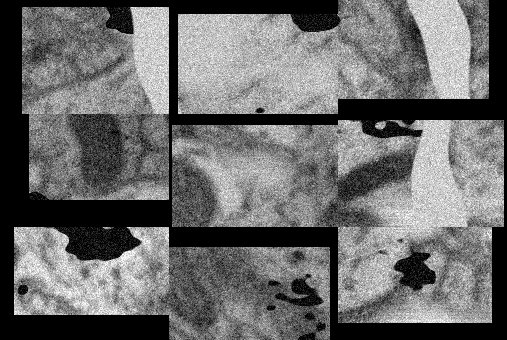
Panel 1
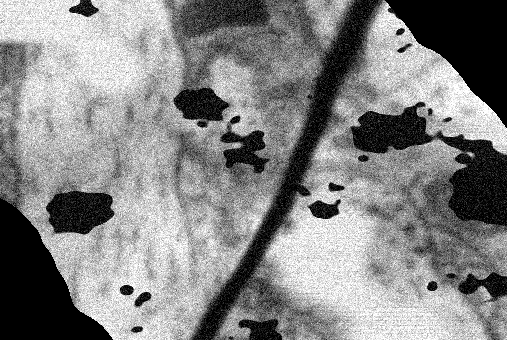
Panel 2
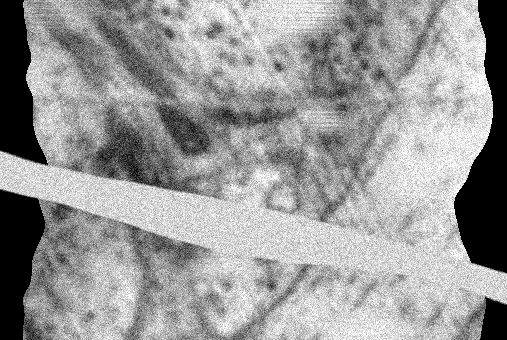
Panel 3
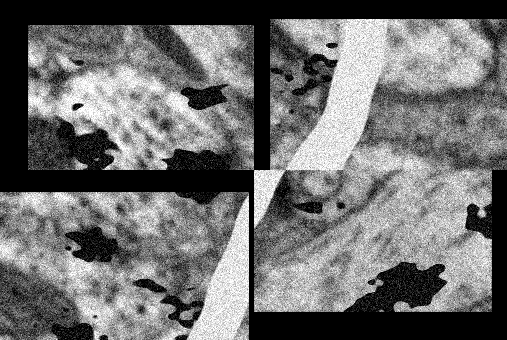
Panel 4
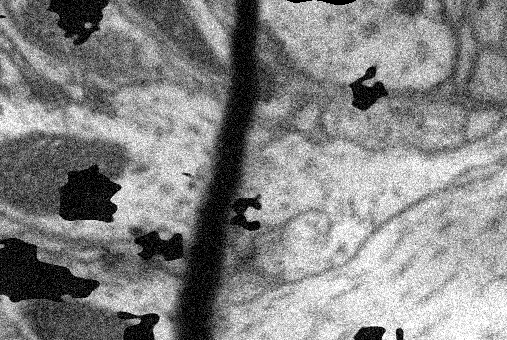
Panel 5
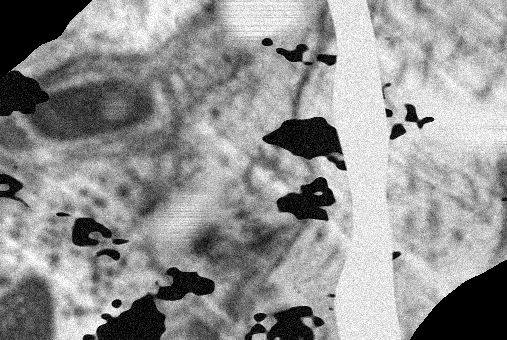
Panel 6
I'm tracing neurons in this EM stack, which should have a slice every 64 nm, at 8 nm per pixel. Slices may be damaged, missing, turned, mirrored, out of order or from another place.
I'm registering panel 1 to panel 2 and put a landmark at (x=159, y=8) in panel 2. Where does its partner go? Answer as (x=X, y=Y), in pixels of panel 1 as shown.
(x=125, y=184)

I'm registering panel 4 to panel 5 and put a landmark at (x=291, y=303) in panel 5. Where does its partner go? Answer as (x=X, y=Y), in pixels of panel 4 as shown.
(x=321, y=252)

